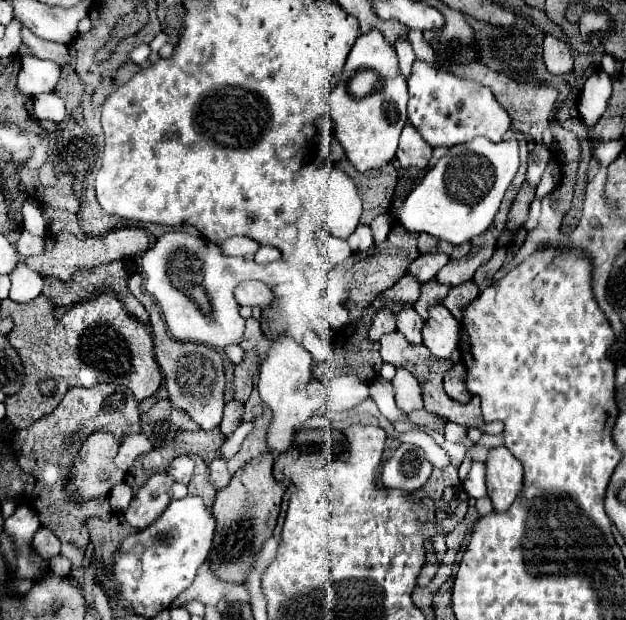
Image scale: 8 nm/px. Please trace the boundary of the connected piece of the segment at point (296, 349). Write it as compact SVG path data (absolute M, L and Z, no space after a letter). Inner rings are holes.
M285 333L279 335L271 343L265 359L261 361L257 387L259 387L261 401L265 405L269 405L273 411L273 421L271 421L269 433L267 433L269 451L273 455L281 455L281 453L289 451L291 439L293 439L293 433L297 431L297 427L303 425L309 417L313 417L327 401L327 385L313 379L311 367L313 367L311 353L299 341L295 341L293 337L289 337Z

